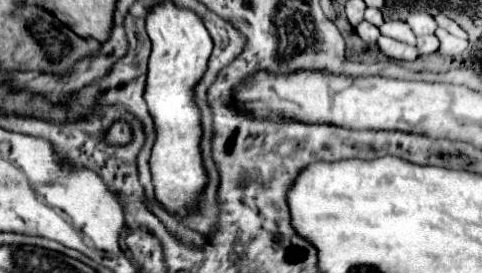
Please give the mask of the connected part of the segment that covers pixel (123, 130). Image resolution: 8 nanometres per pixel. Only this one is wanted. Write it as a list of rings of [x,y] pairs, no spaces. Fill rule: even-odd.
[[[119,118],[115,120],[109,130],[105,132],[105,142],[111,146],[127,146],[133,140],[133,132],[131,132],[131,122],[127,118]]]

